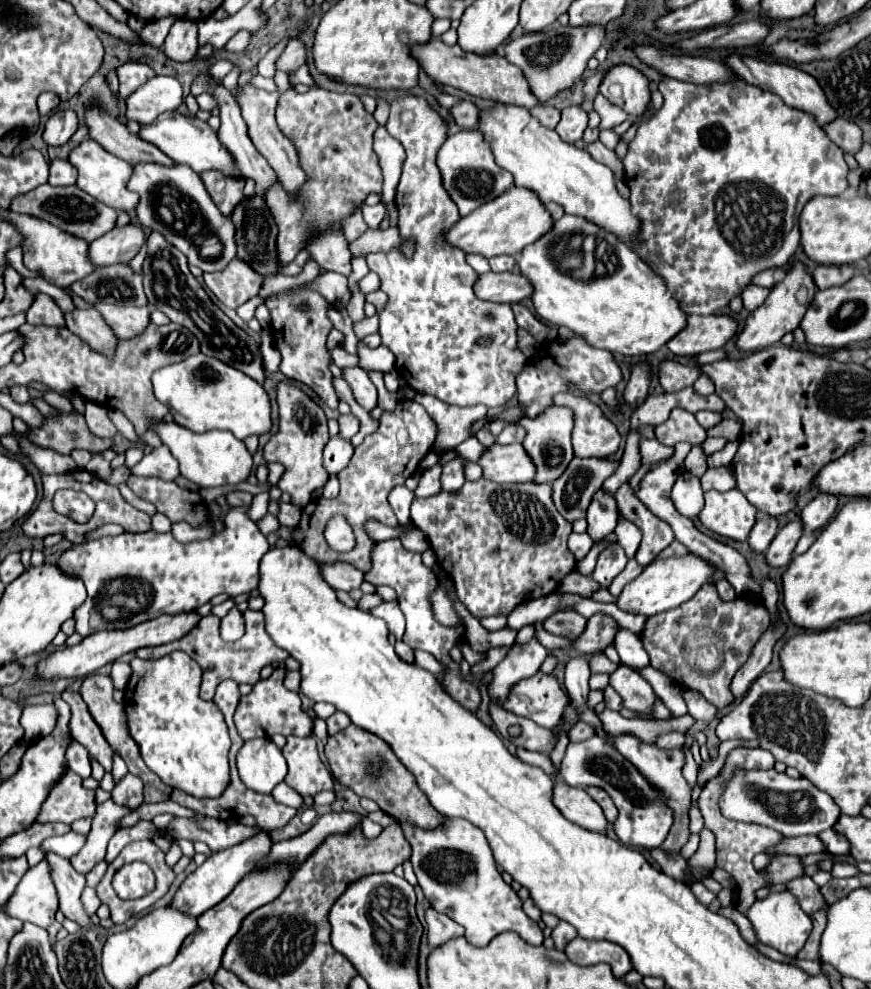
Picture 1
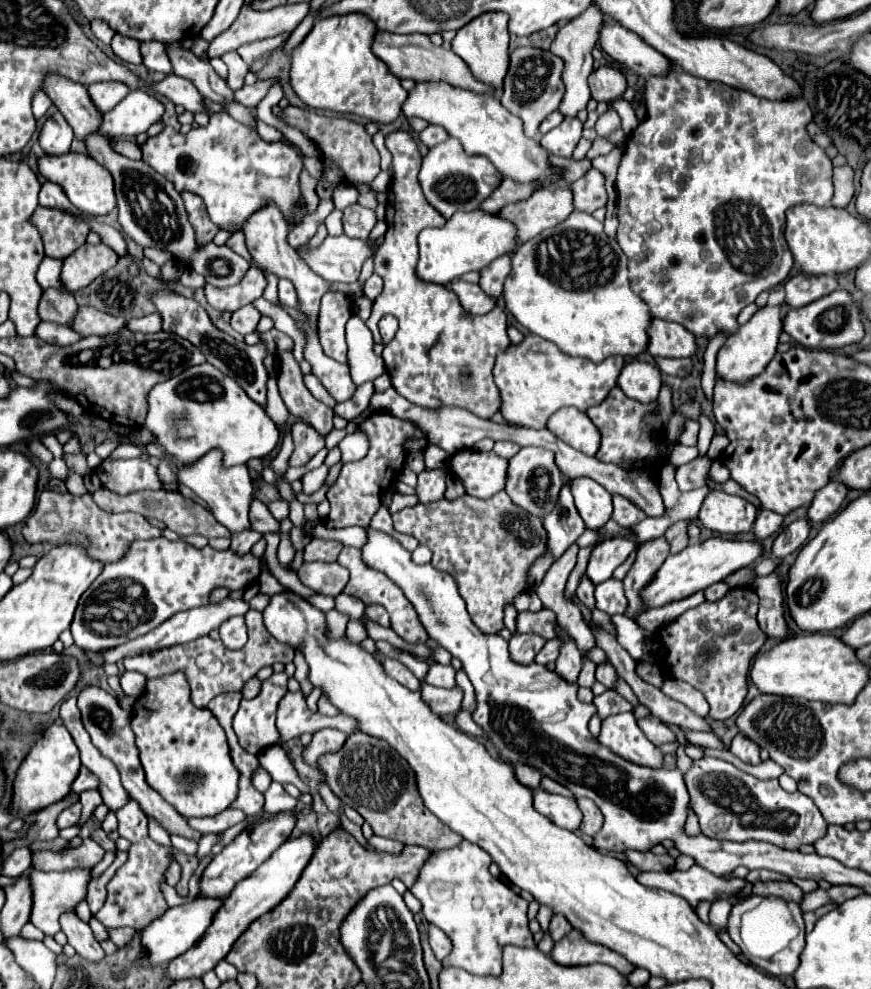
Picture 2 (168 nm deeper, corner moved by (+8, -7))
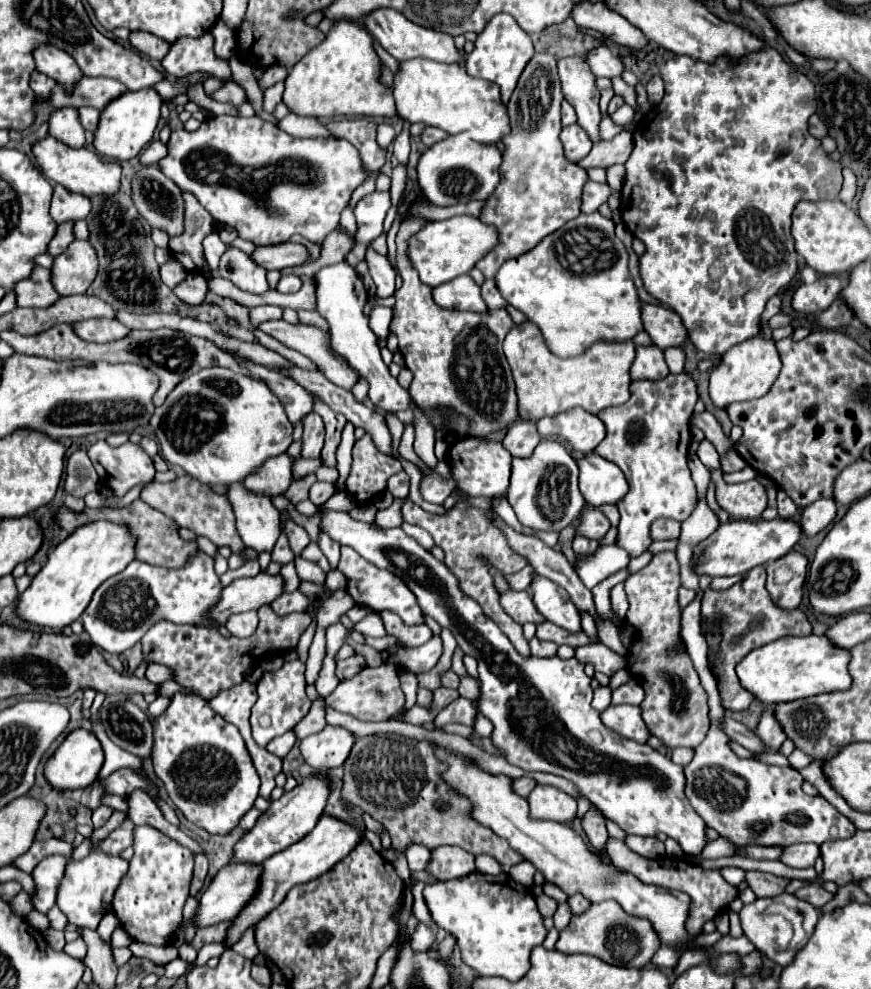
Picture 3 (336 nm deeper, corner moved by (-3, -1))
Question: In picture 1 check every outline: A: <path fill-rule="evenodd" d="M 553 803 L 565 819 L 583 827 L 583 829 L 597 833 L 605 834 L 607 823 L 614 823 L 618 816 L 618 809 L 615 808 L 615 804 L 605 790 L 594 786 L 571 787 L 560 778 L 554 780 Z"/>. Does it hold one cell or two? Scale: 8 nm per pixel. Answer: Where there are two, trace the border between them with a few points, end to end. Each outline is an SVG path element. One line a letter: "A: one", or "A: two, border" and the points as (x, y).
A: two, border (584, 787), (584, 790), (600, 807), (608, 821)

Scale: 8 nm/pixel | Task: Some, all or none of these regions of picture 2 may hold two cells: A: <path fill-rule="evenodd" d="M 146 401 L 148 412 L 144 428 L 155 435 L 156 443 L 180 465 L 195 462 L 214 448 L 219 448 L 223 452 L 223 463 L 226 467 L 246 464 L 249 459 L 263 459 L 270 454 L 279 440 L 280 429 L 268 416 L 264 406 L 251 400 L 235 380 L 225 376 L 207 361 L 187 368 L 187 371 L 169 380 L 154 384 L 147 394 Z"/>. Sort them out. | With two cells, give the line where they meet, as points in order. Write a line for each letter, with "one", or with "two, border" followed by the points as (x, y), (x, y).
A: one

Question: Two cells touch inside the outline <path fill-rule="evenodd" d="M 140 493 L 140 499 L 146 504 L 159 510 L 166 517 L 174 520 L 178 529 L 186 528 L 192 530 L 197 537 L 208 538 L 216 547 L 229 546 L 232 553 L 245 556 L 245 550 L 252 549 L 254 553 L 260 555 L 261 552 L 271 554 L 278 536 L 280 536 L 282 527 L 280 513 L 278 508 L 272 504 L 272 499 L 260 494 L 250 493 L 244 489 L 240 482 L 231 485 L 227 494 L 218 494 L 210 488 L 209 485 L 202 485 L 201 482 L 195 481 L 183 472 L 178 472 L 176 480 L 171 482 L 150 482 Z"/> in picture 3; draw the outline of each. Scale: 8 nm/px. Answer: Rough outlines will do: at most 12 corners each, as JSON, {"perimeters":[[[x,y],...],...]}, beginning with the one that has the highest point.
{"perimeters":[[[183,472],[140,499],[216,547],[245,556],[227,495]],[[231,485],[243,546],[271,554],[282,527],[272,499]]]}

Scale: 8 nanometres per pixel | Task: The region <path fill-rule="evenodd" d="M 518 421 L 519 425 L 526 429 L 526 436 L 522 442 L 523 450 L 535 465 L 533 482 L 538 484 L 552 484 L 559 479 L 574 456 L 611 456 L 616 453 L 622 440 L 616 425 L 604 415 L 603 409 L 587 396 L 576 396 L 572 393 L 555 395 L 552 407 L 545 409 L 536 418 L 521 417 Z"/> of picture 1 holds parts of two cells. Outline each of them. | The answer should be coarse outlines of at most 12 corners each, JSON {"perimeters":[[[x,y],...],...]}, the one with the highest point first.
{"perimeters":[[[558,394],[574,415],[574,456],[607,458],[621,436],[587,396]],[[554,404],[521,417],[533,482],[552,484],[574,459],[574,415]]]}

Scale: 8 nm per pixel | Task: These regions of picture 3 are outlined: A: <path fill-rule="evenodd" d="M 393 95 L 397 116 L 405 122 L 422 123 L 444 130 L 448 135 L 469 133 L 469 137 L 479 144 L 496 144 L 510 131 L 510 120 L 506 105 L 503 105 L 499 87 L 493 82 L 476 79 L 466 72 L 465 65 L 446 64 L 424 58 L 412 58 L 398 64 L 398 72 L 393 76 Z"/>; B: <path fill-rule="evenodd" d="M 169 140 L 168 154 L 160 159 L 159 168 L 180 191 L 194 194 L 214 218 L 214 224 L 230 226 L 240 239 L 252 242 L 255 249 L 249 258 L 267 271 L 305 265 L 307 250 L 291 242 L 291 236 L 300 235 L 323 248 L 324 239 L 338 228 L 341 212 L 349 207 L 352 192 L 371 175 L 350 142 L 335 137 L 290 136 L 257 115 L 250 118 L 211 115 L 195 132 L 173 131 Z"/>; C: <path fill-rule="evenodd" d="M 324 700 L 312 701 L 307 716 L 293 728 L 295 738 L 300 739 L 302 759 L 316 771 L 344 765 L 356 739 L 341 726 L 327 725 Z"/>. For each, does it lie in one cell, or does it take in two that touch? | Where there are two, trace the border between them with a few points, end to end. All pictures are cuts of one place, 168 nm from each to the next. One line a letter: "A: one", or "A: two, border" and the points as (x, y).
A: one
B: two, border (289, 241), (272, 244), (255, 247)
C: two, border (327, 725), (313, 733), (300, 740)

